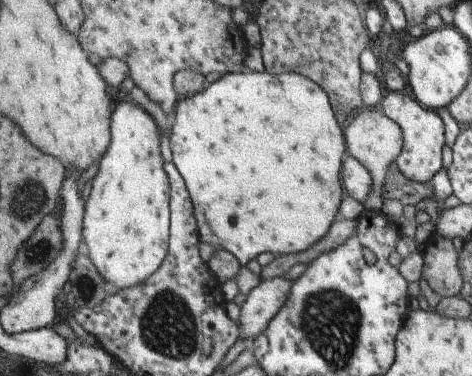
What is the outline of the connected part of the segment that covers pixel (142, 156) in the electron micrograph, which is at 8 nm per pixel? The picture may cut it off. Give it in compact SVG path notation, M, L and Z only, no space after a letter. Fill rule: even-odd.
M121 101L112 114L112 139L86 201L84 248L115 289L143 284L170 253L171 186L161 156L159 126L142 106Z

